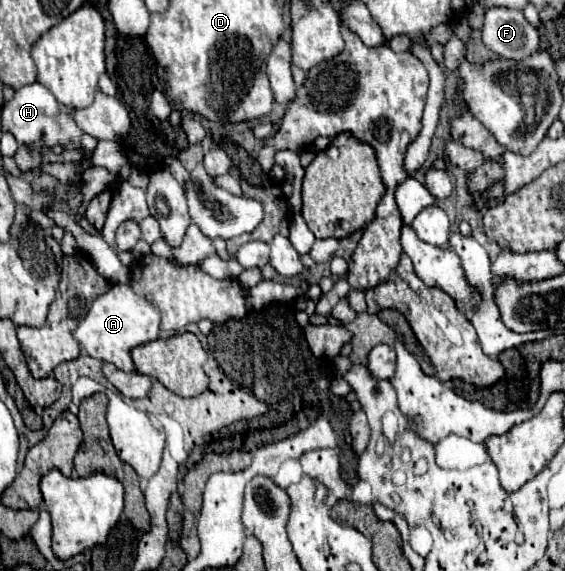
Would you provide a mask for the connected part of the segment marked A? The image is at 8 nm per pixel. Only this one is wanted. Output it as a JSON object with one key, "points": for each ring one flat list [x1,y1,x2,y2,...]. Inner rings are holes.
{"points":[[112,285,106,293,94,299,90,311,74,331,80,347,94,359,114,363,118,369,130,373,136,369,130,351,136,345,160,337,160,311,146,297,136,295,130,285]]}

